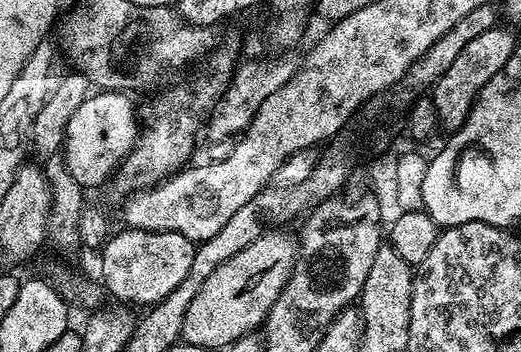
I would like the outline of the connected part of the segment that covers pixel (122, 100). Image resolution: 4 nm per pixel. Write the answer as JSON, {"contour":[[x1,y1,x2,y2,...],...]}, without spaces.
{"contour":[[95,90,72,113,72,121,68,121,66,130,66,140,62,143,61,153,67,163,68,172,72,173,72,178,78,181,83,189,98,187,102,182,109,180,117,171,118,167,130,155,130,151,138,144,140,138,140,115,134,112,134,103,130,100,131,96,124,91,104,91]]}

